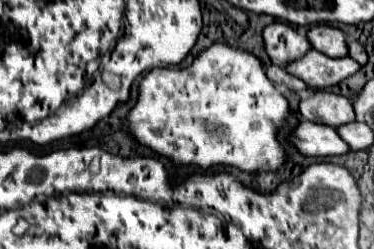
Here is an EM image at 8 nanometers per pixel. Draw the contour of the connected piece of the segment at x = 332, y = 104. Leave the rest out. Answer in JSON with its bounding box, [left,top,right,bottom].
[299,90,355,128]

